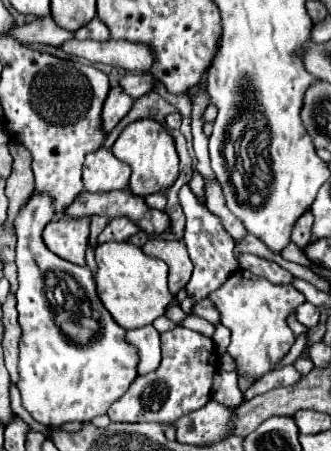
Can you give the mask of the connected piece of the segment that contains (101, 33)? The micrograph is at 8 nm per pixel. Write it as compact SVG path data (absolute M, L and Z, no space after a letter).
M94 18L86 26L82 26L80 30L76 30L74 38L76 40L100 40L100 42L106 42L106 40L110 40L110 32L104 26L104 22L100 22L98 18Z

